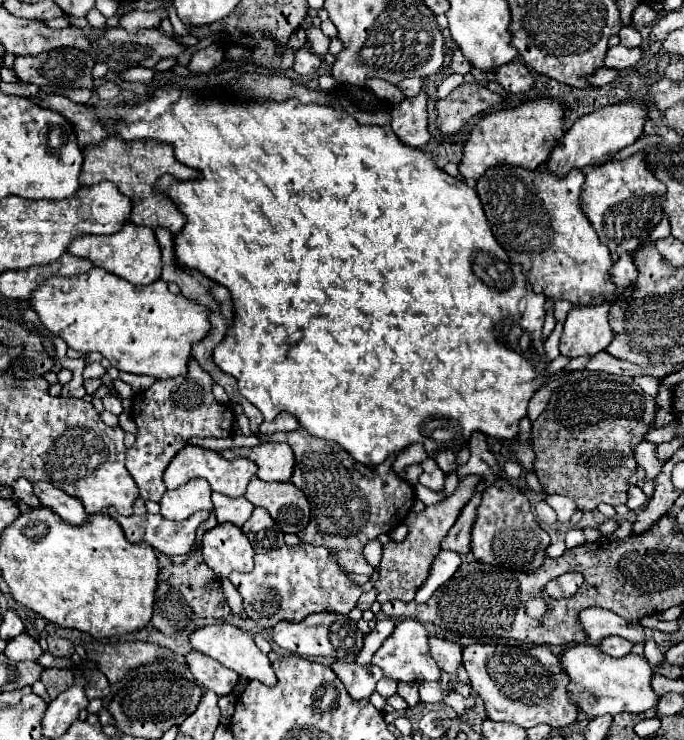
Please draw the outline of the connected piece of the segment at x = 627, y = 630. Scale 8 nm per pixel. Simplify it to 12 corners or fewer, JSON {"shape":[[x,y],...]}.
{"shape":[[586,608],[578,620],[592,644],[622,636],[646,640],[640,622],[606,608]]}

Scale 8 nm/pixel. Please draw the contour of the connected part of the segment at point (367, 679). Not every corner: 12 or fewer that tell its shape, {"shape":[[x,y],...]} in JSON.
{"shape":[[336,660],[334,674],[354,700],[368,698],[384,676],[378,666]]}

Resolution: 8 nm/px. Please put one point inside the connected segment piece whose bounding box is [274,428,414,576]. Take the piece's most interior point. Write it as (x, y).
(349, 509)

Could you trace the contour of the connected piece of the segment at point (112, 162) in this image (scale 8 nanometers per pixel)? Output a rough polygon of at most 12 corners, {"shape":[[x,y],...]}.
{"shape":[[108,136],[84,148],[80,186],[114,182],[132,200],[130,222],[184,226],[154,184],[200,174],[156,140]]}

